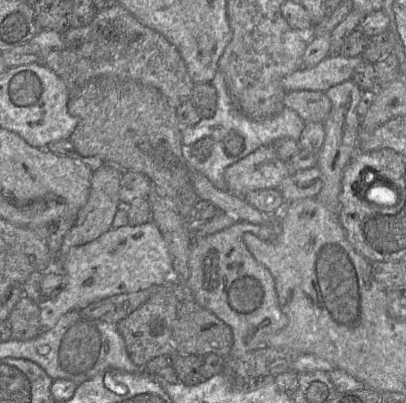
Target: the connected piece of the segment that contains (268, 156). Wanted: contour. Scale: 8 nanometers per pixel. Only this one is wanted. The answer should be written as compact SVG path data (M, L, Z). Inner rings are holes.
M265 145L230 165L225 182L230 193L244 197L253 190L278 189L290 175L288 162L277 156L273 145Z

